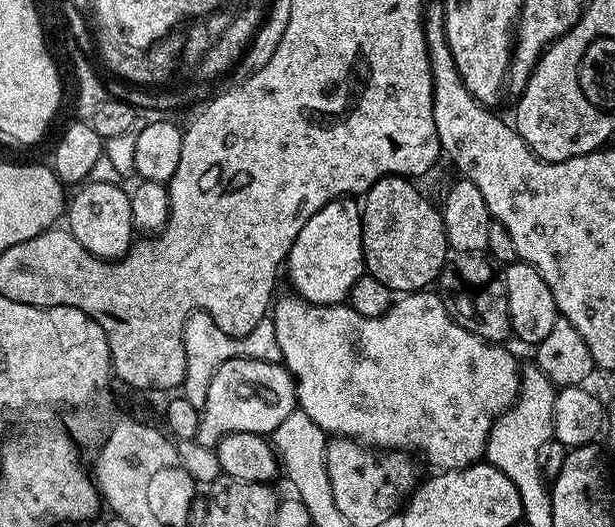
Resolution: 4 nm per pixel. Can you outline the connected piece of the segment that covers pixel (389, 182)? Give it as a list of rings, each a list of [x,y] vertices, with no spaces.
[[[387,175],[371,185],[361,202],[364,269],[401,296],[434,285],[449,257],[442,211],[411,182],[414,181],[402,175]]]

